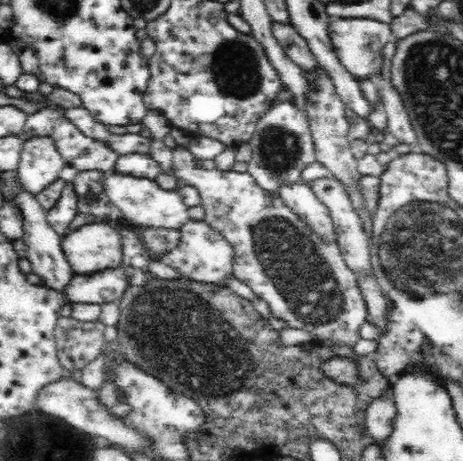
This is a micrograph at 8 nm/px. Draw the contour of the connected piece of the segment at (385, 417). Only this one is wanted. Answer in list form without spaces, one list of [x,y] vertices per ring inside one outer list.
[[[390,380],[388,387],[379,397],[373,398],[364,411],[367,431],[381,443],[390,434],[392,423],[397,417],[395,389],[394,380]]]

